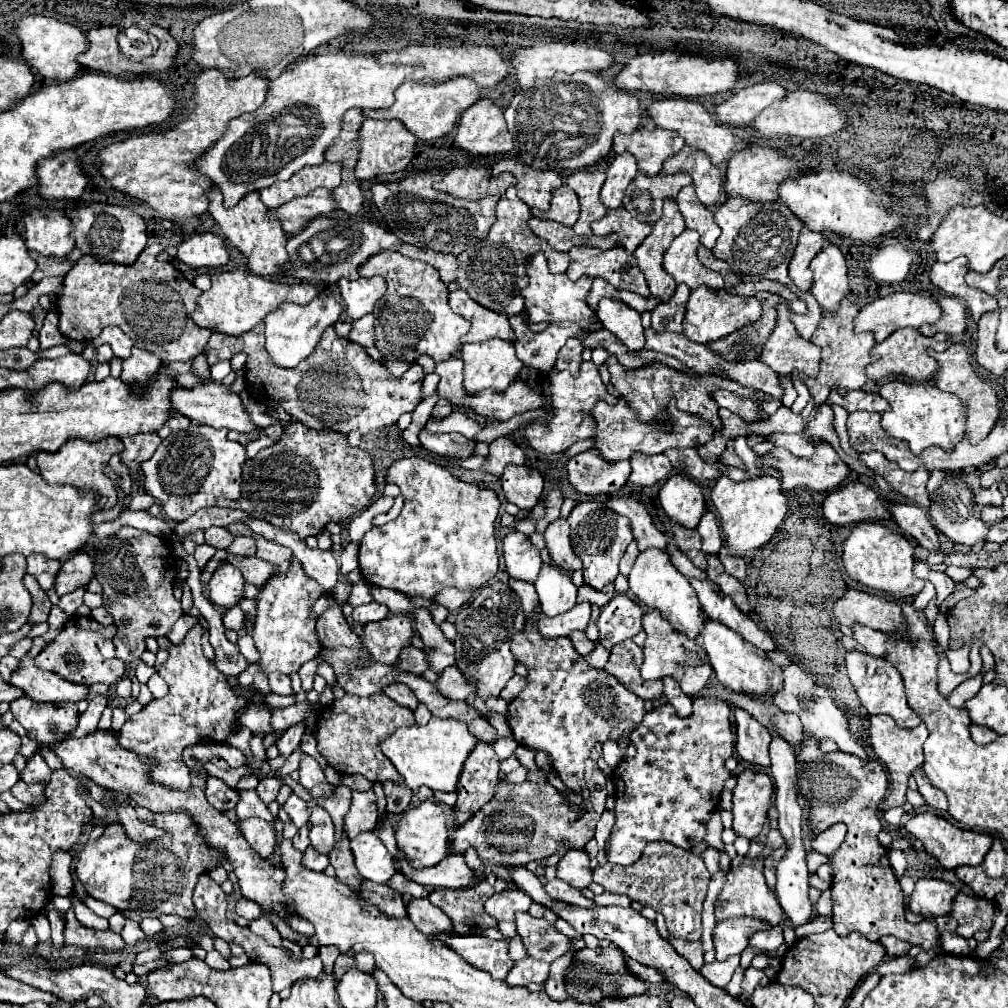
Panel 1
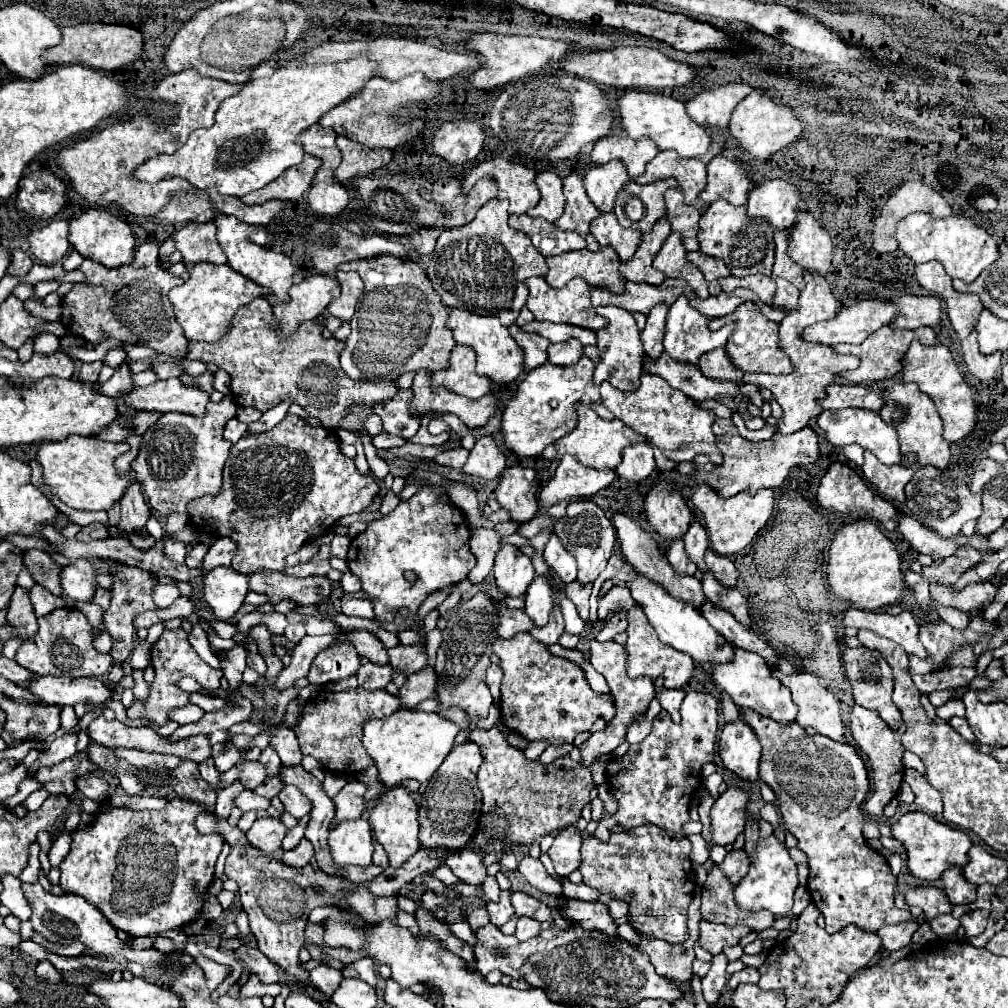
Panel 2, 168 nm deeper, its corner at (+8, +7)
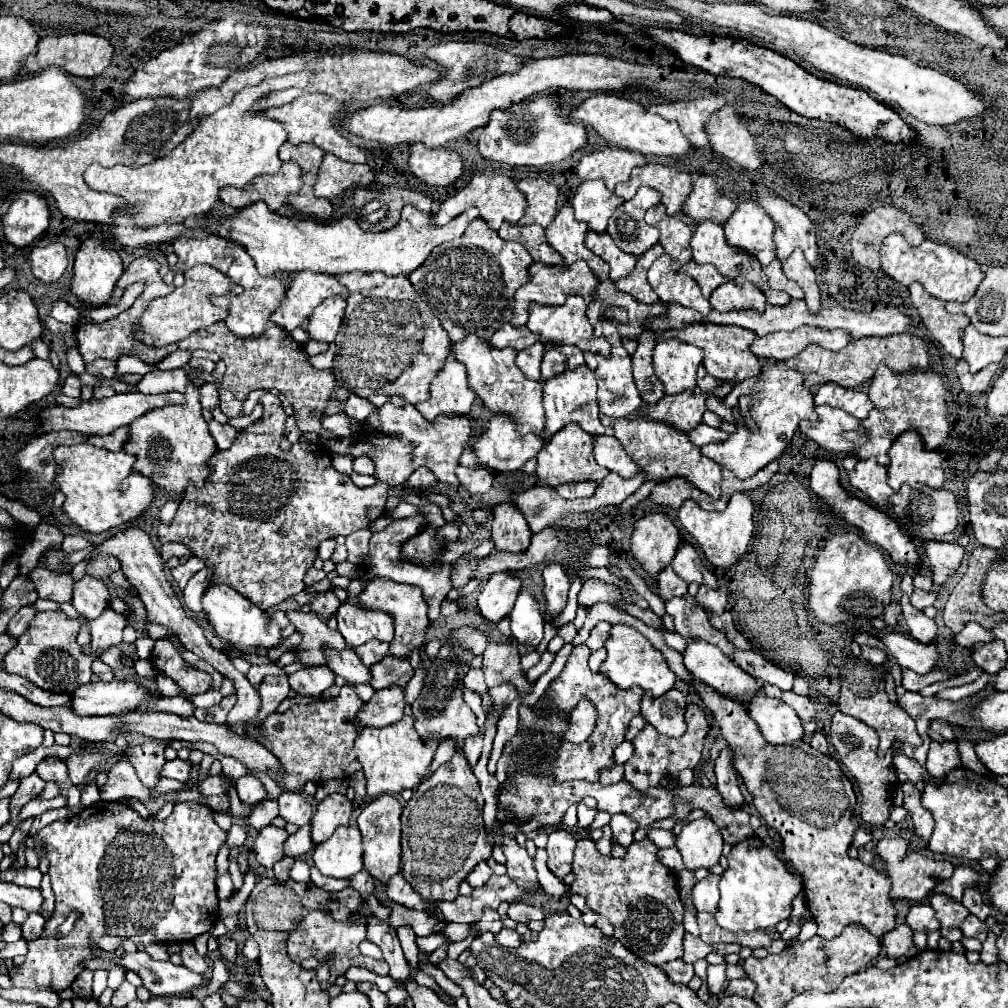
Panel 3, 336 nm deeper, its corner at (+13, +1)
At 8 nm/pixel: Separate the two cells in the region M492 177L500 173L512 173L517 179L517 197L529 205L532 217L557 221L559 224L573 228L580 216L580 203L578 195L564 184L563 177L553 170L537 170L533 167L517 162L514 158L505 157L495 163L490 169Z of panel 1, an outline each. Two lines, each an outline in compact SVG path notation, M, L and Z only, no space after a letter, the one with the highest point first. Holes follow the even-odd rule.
M505 157L490 169L492 177L500 173L512 173L517 179L517 197L529 205L530 210L548 211L553 190L564 185L563 177L553 170L537 170L517 162L514 158Z
M564 184L557 190L553 190L548 211L543 212L534 208L531 214L532 217L557 221L559 224L573 228L580 216L580 211L578 195Z

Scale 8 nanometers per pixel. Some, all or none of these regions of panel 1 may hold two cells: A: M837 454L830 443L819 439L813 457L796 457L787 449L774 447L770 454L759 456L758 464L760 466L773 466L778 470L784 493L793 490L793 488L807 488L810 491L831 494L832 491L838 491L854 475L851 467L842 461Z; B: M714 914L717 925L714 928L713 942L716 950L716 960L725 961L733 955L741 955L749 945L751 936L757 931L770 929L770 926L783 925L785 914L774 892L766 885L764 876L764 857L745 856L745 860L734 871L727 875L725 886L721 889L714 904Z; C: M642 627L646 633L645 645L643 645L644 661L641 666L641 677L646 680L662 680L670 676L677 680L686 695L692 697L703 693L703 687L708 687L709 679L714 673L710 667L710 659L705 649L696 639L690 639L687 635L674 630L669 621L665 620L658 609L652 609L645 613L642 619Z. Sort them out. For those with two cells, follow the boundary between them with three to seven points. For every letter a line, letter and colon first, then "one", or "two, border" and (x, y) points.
A: one
B: two, border (717, 922), (732, 916), (747, 915), (766, 921), (770, 925)
C: one

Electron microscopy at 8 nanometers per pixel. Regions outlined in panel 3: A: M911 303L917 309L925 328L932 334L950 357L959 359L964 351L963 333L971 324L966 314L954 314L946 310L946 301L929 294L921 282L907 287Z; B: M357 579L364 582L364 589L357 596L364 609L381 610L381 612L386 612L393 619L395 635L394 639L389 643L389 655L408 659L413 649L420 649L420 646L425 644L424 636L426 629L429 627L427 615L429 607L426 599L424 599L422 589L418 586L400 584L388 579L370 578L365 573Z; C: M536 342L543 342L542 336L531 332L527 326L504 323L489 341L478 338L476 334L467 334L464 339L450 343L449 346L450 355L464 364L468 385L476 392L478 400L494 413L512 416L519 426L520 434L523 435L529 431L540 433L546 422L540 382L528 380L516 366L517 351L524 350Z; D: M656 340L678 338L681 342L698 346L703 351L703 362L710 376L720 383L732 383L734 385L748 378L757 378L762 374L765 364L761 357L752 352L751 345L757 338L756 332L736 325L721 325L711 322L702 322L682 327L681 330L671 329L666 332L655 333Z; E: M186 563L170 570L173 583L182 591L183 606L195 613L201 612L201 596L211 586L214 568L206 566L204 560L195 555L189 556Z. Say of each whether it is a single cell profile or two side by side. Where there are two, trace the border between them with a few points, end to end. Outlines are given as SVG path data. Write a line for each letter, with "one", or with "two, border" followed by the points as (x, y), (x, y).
A: one
B: one
C: two, border (489, 341), (492, 346), (500, 348), (509, 346), (517, 350)
D: one
E: two, border (205, 566), (186, 583), (183, 591)

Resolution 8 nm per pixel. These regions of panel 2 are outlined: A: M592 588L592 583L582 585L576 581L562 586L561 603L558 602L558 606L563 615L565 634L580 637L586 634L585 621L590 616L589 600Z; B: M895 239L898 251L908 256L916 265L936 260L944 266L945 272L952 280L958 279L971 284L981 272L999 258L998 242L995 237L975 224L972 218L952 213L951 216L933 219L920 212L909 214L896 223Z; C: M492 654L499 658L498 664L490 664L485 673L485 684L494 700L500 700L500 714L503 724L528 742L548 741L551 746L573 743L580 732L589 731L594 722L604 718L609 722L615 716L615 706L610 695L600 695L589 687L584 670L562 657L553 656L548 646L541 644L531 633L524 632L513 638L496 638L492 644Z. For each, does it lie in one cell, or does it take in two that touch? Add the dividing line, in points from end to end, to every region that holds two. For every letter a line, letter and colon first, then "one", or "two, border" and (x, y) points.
A: two, border (562, 594), (575, 606), (576, 612), (584, 621)
B: one
C: two, border (498, 664), (502, 671), (499, 684), (500, 699)

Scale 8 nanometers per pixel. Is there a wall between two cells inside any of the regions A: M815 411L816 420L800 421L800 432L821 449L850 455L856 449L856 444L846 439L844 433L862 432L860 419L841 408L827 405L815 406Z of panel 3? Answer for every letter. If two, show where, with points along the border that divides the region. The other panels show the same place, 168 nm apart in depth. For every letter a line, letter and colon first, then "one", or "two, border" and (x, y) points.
A: one

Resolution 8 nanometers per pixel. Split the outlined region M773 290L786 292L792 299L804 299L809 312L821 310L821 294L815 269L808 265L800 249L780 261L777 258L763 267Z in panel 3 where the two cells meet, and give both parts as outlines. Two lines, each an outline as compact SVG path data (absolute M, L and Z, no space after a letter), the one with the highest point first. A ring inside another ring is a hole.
M800 249L794 250L790 257L781 261L784 275L796 282L796 285L804 291L809 312L817 313L821 310L821 294L817 283L815 269L808 265L804 254Z
M778 257L772 260L772 262L767 263L763 269L765 275L768 276L770 288L776 291L786 292L792 299L804 299L804 291L796 285L796 282L789 280L784 275L784 270Z

